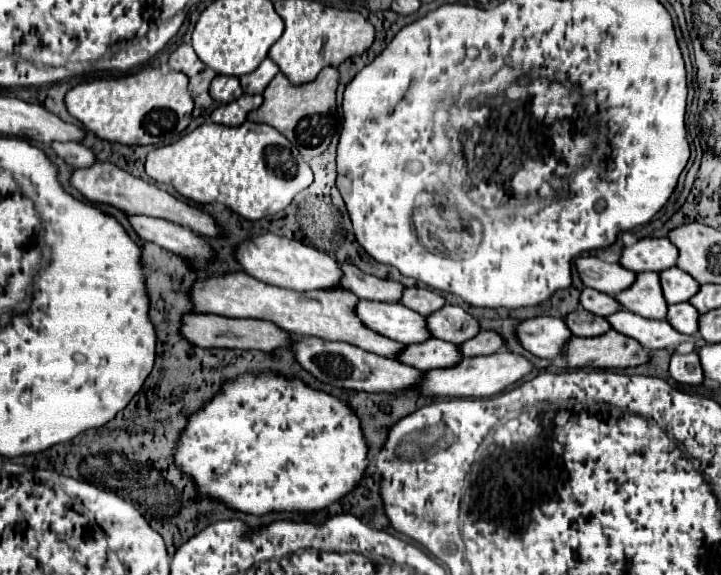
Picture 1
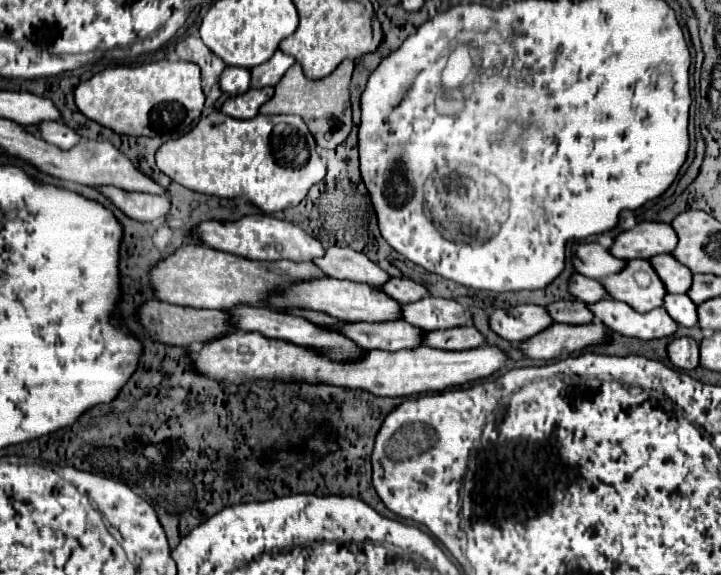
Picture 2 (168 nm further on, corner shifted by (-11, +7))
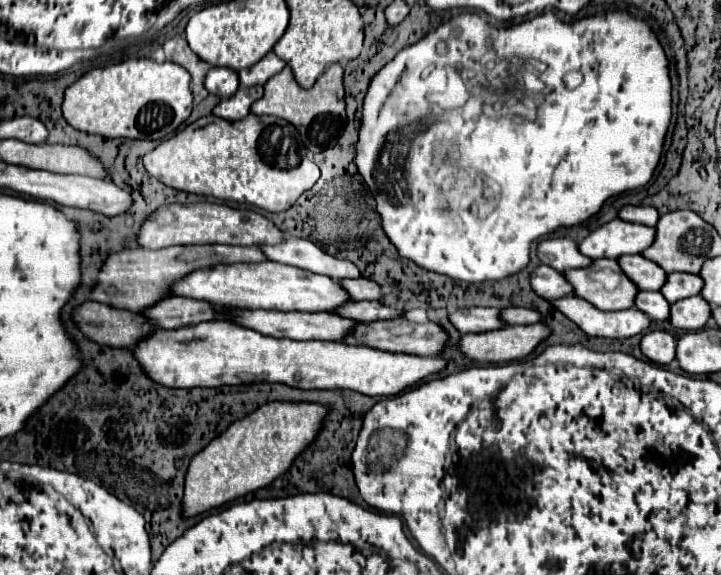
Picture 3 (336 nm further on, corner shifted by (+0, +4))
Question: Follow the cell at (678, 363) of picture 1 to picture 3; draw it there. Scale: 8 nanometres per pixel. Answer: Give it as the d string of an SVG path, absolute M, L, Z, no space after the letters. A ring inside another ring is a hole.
M659 329L643 335L639 343L641 353L659 365L669 365L675 359L675 345L677 341L673 339L673 335Z

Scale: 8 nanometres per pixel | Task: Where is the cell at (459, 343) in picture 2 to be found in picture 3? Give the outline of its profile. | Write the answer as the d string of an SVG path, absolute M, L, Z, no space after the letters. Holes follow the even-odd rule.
M405 317L385 319L385 321L371 321L371 323L355 323L349 333L349 339L363 347L373 347L389 353L409 353L409 355L437 355L445 343L447 335L437 323L411 323Z

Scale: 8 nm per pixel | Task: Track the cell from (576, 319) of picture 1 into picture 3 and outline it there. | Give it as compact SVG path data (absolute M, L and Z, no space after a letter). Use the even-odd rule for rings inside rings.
M507 307L507 309L501 309L501 321L505 321L507 325L531 325L531 323L539 323L541 315L531 309Z

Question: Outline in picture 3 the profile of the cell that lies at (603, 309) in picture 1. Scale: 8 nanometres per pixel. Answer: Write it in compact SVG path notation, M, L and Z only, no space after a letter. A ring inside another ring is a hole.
M539 265L529 275L529 283L531 283L531 289L543 299L565 297L565 295L571 295L571 291L573 291L569 281L565 281L565 277L561 273L547 265Z

